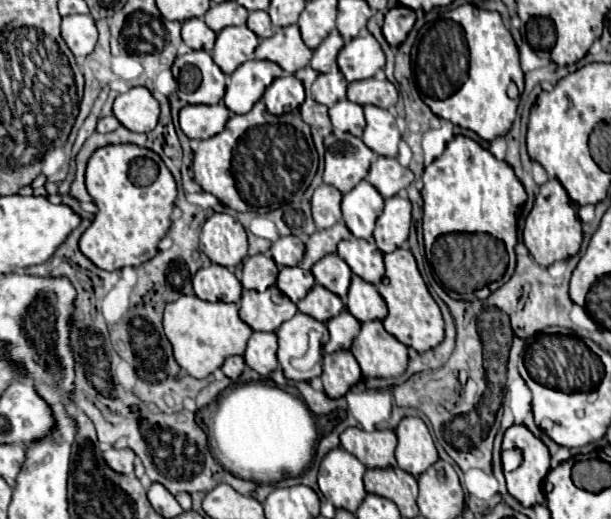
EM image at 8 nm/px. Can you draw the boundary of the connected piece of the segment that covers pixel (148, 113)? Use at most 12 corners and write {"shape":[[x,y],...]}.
{"shape":[[145,87],[113,103],[113,115],[135,133],[159,121],[159,103]]}

